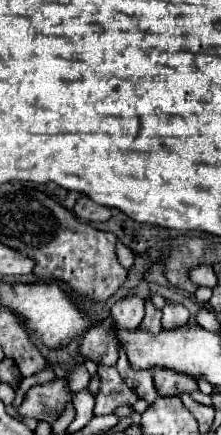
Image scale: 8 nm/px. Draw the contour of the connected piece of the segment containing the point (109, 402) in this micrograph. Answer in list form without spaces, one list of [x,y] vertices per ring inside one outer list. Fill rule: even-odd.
[[[98,365],[98,377],[100,377],[100,389],[96,393],[96,407],[94,415],[108,415],[114,413],[114,409],[122,403],[136,403],[138,395],[122,381],[116,367],[104,367]]]

